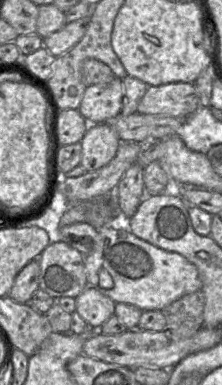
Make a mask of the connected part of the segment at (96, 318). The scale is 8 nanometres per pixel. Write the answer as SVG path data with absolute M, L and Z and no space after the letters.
M87 286L76 297L76 311L93 329L100 329L115 314L115 304L110 297L92 286Z

